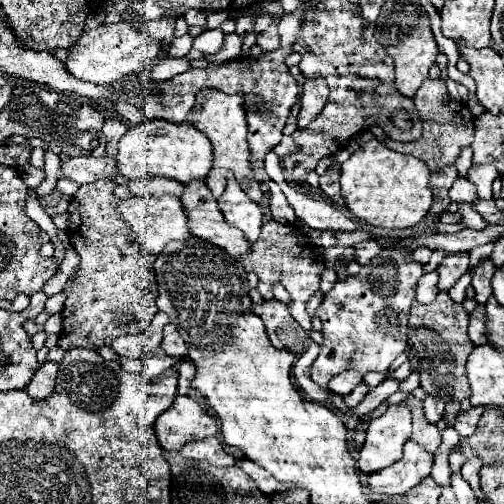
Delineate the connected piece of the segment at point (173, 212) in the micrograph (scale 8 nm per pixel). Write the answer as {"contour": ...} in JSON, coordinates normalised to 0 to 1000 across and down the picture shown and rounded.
{"contour":[[[319,387],[319,391],[252,391],[240,395],[232,407],[232,427],[264,454],[264,462],[276,470],[284,494],[300,506],[315,506],[319,494],[343,478],[343,474],[375,474],[371,458],[371,431],[359,411],[359,399],[351,391]]]}

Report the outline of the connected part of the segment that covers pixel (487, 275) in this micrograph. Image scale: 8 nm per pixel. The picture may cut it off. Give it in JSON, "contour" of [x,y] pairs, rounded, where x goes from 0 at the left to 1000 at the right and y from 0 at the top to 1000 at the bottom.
{"contour":[[[970,514],[954,518],[950,530],[938,538],[938,558],[935,558],[935,565],[942,573],[942,589],[938,593],[950,605],[962,605],[966,593],[974,589],[974,550],[978,550],[978,542],[982,542],[982,530],[974,526]]]}

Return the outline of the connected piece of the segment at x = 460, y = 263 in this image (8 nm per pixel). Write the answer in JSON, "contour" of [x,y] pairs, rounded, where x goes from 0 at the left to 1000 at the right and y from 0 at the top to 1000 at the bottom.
{"contour":[[[903,502],[903,506],[887,506],[875,526],[867,530],[871,542],[871,577],[891,577],[907,554],[927,542],[931,534],[931,502]]]}

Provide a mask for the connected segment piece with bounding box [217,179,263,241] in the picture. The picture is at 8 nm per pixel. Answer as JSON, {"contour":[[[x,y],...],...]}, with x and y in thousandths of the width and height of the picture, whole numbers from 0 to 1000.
{"contour":[[[462,355],[450,363],[442,387],[431,395],[446,438],[482,458],[490,478],[510,478],[518,454],[518,411],[486,387],[474,363]]]}

